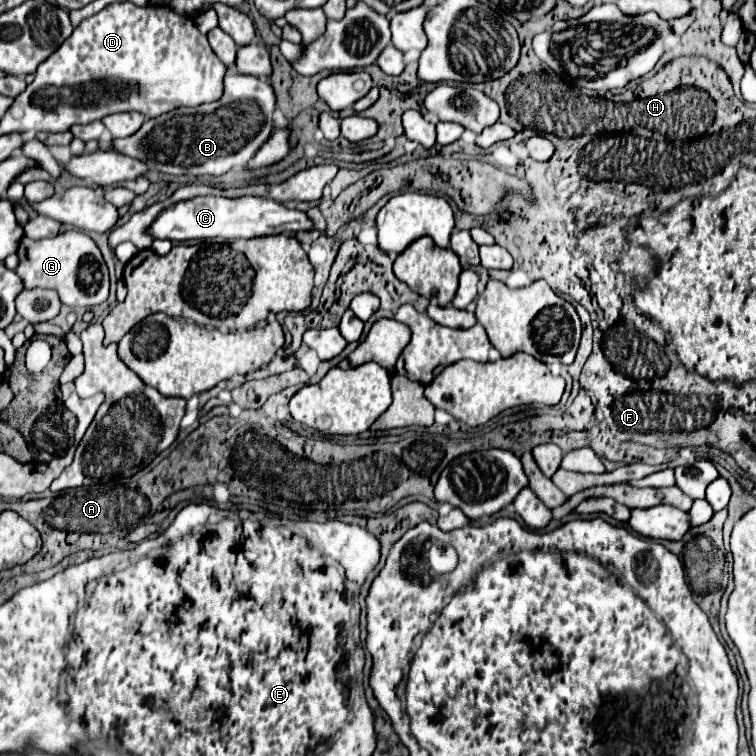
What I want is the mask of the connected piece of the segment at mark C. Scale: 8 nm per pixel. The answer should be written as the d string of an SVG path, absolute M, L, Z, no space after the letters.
M199 196L187 202L179 202L169 210L163 210L157 220L153 222L153 238L167 238L171 242L187 242L187 240L212 241L231 244L239 239L269 236L269 234L283 234L283 232L299 232L311 230L313 224L301 210L289 210L283 204L269 200L269 198L217 198L217 196Z

